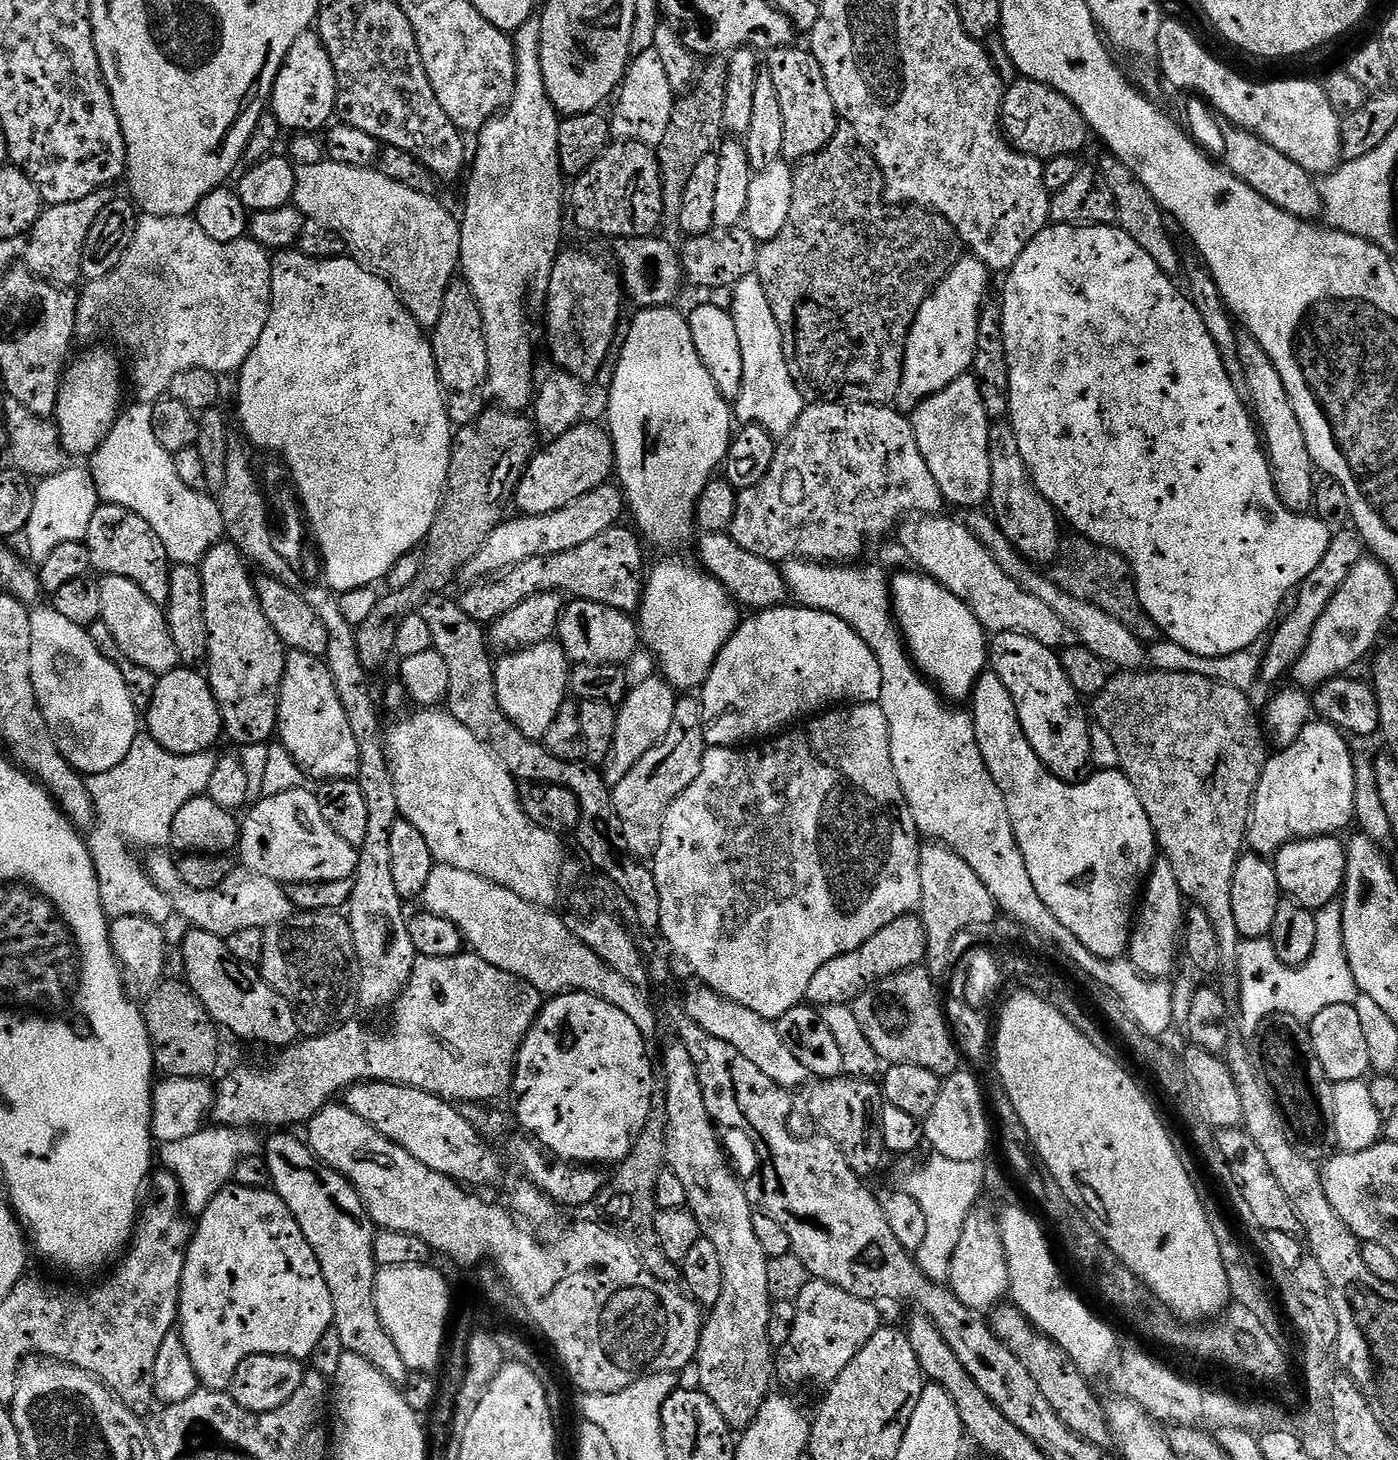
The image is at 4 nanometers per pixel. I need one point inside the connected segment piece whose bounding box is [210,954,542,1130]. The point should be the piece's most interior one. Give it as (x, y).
(456, 1028)

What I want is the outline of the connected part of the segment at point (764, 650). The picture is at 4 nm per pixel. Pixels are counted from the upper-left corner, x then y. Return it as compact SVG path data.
M799 606L788 607L766 608L749 615L752 616L749 620L741 619L732 637L717 653L698 692L702 709L700 721L704 724L704 742L708 748L744 746L761 738L775 737L789 726L833 706L874 704L879 701L882 694L882 670L878 670L878 658L874 658L874 650L862 642L860 635L846 622L842 622L842 618L829 612Z

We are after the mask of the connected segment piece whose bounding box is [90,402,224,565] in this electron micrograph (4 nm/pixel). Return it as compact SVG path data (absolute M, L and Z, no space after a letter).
M135 402L116 417L116 425L90 457L90 471L101 501L134 510L138 518L150 522L173 565L199 565L205 554L224 536L222 514L217 501L204 490L186 486L168 452L154 438L152 404Z

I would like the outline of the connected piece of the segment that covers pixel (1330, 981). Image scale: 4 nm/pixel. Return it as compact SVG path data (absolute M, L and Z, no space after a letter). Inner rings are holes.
M1333 902L1315 913L1316 937L1314 952L1302 966L1291 968L1274 954L1271 939L1240 941L1240 953L1236 967L1240 977L1240 1020L1248 1034L1265 1018L1274 1014L1286 1014L1301 1022L1311 1022L1326 1006L1355 1005L1360 987L1354 982L1354 974L1348 965L1342 942L1342 910Z

